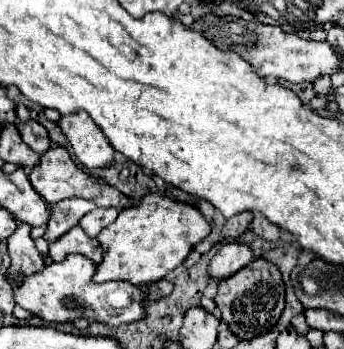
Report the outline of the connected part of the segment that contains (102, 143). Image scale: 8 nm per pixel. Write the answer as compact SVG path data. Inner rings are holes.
M87 112L63 116L59 126L71 142L77 160L85 168L107 168L115 162L115 150L111 148L111 142L103 138L103 132L97 128L91 116L87 116Z

